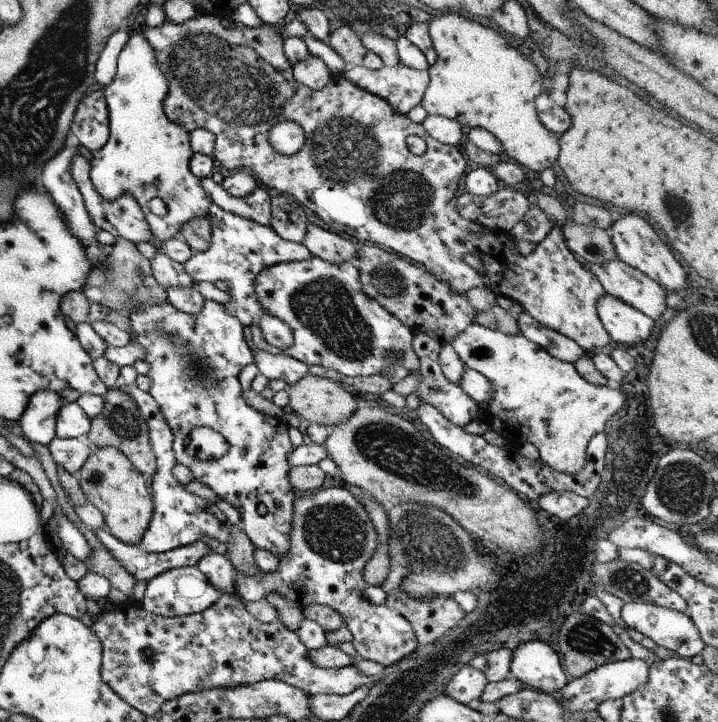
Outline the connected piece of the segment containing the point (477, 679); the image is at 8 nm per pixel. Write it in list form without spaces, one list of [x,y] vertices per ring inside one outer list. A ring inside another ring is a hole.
[[[469,664],[461,665],[459,671],[445,686],[444,694],[453,698],[459,704],[475,705],[479,695],[487,683],[487,678],[481,671],[475,670]]]

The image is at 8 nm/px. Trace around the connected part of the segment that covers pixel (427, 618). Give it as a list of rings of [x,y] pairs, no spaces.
[[[391,564],[389,573],[384,582],[380,585],[381,590],[385,592],[384,606],[387,606],[390,610],[395,610],[397,614],[401,614],[415,634],[415,639],[418,645],[433,644],[443,634],[450,632],[453,626],[463,619],[464,613],[461,608],[451,599],[449,596],[435,596],[431,600],[415,600],[415,598],[409,598],[403,590],[401,590],[401,582],[403,578],[409,574],[409,568],[407,566],[399,566],[399,564]]]

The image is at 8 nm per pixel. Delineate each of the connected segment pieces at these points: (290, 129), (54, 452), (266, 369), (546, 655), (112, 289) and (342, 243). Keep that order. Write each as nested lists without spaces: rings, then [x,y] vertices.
[[[283,120],[267,132],[269,146],[281,156],[294,156],[304,146],[305,136],[301,126],[293,120]]]
[[[53,438],[47,449],[55,463],[55,469],[65,470],[68,474],[79,472],[85,464],[91,450],[76,439]]]
[[[257,350],[253,358],[259,371],[258,374],[261,374],[267,381],[279,379],[289,386],[308,375],[308,366],[291,356],[285,356],[283,352],[270,354]]]
[[[529,640],[519,644],[512,652],[509,677],[519,681],[525,689],[557,695],[569,682],[560,657],[555,649],[545,642]]]
[[[119,237],[111,244],[111,253],[107,257],[105,268],[101,268],[97,274],[88,275],[80,291],[89,304],[96,303],[119,313],[166,300],[165,289],[151,275],[149,261],[137,252],[135,243]]]
[[[306,224],[302,246],[313,256],[329,264],[352,262],[356,258],[358,245],[344,236],[323,230],[319,226]]]

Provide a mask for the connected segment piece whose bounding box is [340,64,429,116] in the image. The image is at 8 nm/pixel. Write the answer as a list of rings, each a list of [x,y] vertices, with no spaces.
[[[357,64],[343,68],[340,75],[345,80],[349,80],[354,86],[357,86],[357,88],[361,88],[361,90],[365,90],[369,94],[379,96],[381,100],[385,100],[393,108],[393,112],[397,112],[401,116],[406,116],[411,108],[419,105],[423,92],[425,92],[425,88],[427,88],[429,83],[427,71],[415,71],[403,65],[382,65],[381,68],[367,69],[365,66]]]

